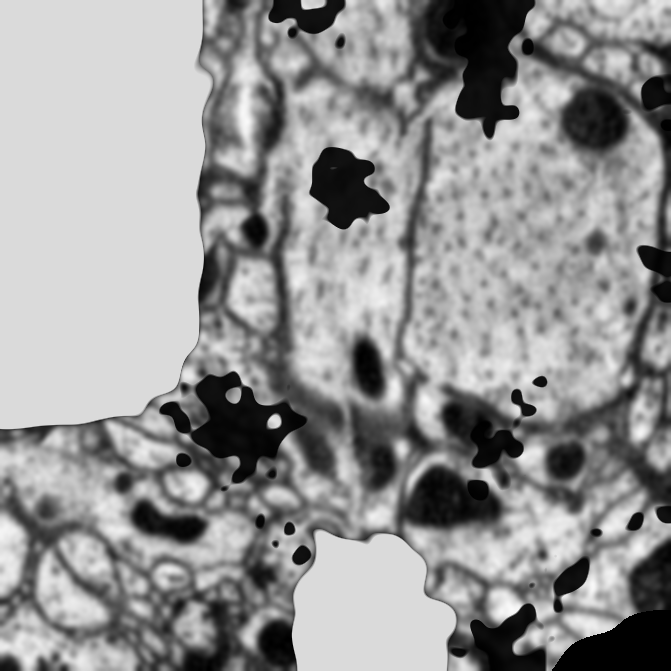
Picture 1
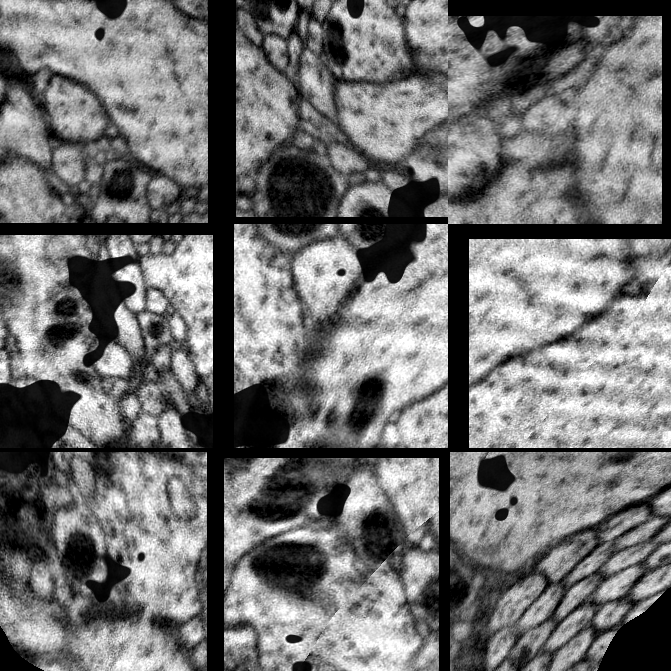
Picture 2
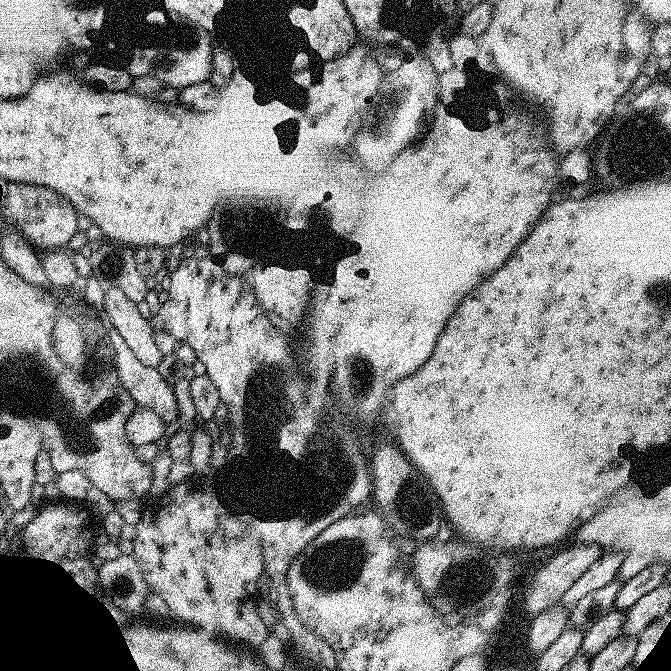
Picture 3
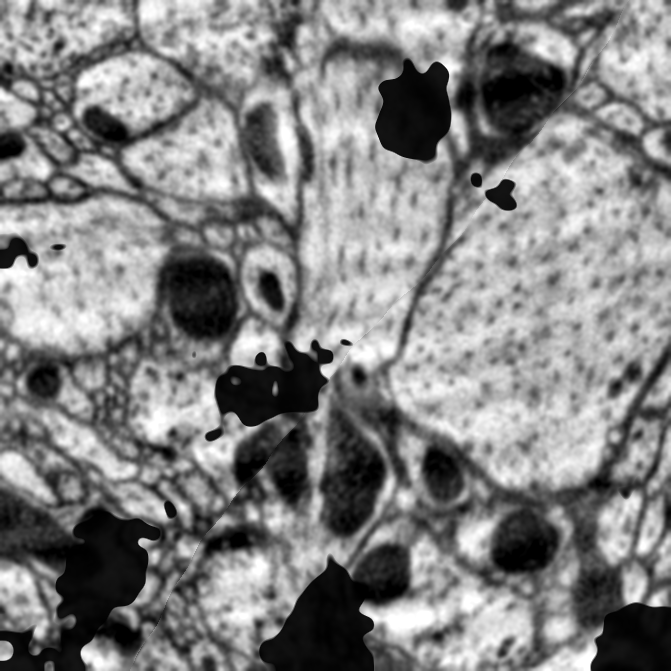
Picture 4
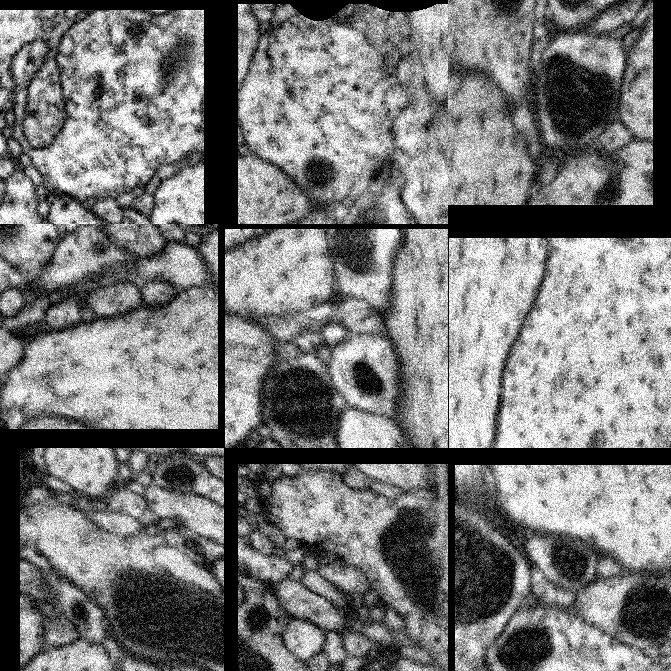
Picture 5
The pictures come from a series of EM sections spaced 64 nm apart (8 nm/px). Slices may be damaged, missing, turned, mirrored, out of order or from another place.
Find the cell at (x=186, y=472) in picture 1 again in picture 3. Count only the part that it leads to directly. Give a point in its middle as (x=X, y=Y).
(x=142, y=427)

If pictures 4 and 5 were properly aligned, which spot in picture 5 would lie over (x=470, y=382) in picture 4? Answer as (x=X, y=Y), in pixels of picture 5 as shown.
(x=580, y=474)

